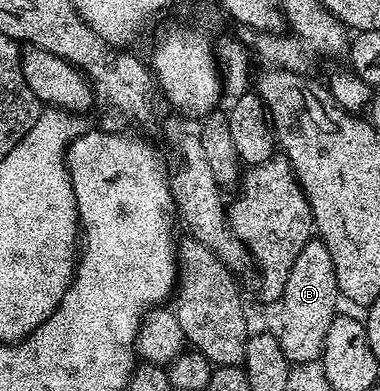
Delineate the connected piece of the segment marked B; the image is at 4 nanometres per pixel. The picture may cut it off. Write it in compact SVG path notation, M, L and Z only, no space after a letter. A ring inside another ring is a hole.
M310 240L299 252L291 272L287 275L287 288L283 288L279 299L281 315L277 318L275 333L283 356L294 366L305 362L316 362L323 352L327 340L327 328L331 328L333 319L339 313L339 295L335 280L335 264L331 264L331 252L320 240Z

